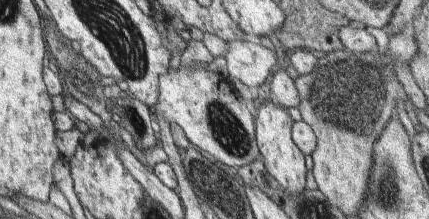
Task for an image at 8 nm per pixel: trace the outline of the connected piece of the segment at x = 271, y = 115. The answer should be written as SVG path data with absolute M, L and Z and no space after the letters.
M274 100L264 102L259 107L255 120L255 137L261 154L260 158L270 176L276 179L284 190L292 194L300 194L305 189L307 171L304 163L305 154L291 137L294 123L286 107L279 106Z

